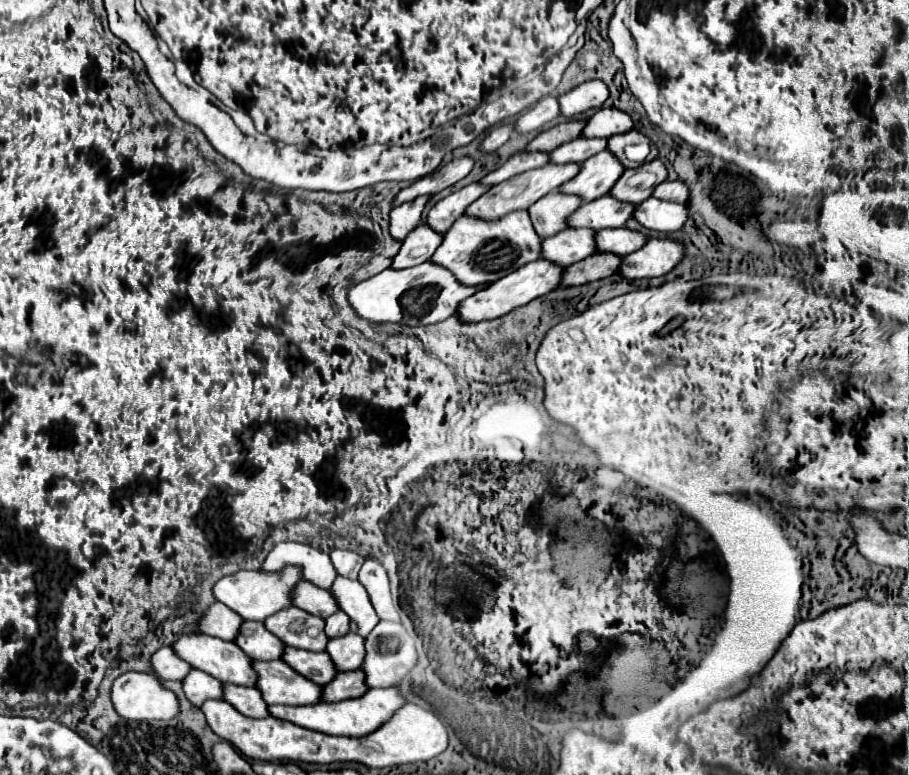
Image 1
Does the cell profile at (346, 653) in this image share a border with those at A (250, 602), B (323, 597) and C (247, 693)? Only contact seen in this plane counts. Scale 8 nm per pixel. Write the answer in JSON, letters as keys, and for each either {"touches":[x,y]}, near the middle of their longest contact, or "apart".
{"A":"apart","B":"apart","C":"apart"}

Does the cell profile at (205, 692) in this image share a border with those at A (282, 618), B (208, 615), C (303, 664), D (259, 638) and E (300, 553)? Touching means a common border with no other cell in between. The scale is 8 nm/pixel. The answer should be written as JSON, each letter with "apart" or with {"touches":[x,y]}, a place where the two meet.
{"A":"apart","B":"apart","C":"apart","D":"apart","E":"apart"}

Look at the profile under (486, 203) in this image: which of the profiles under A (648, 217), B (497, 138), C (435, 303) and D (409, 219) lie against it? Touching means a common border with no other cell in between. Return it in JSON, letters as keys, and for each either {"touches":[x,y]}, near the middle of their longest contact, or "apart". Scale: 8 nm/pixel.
{"A":"apart","B":"apart","C":"apart","D":"apart"}

